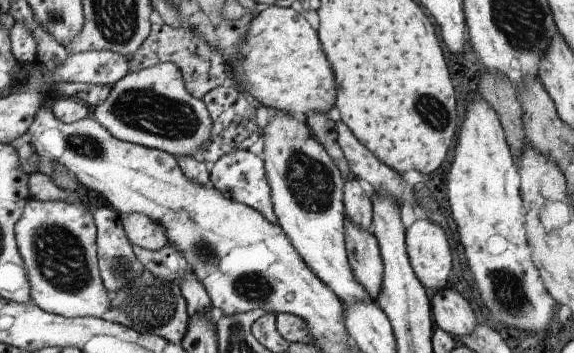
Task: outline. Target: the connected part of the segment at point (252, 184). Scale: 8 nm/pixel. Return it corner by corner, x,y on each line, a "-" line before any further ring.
234,149
234,152
222,155
213,165
209,183
221,190
222,194
227,194
231,199
238,200
239,203
255,208
262,212
268,220
277,224
271,201
271,190
266,179
261,155
244,149

